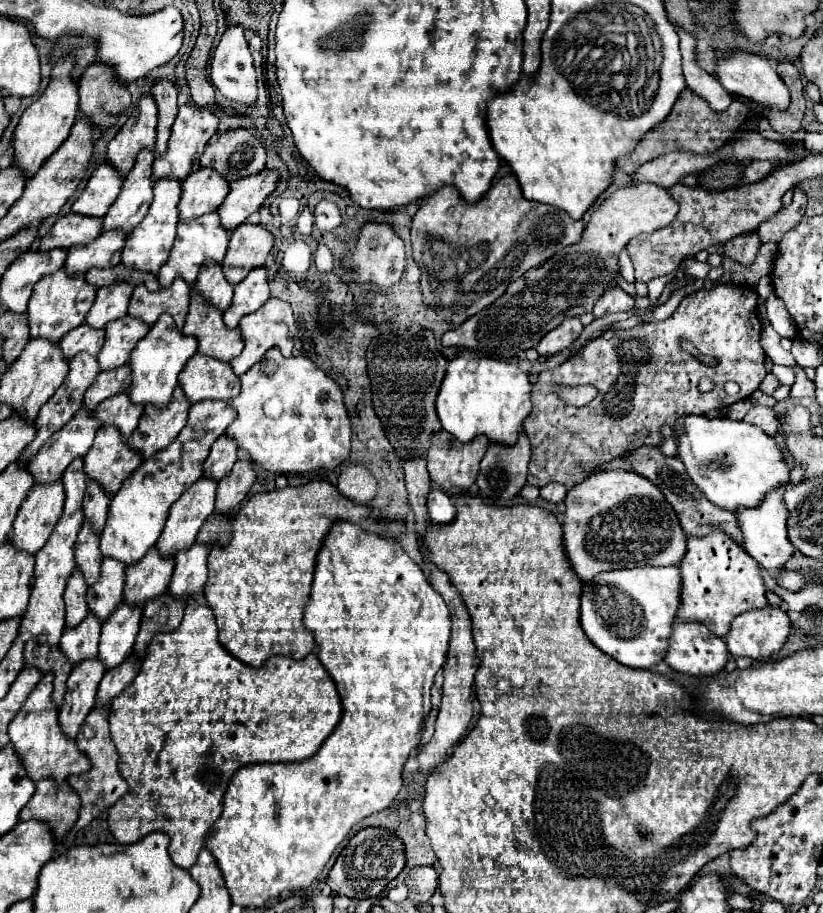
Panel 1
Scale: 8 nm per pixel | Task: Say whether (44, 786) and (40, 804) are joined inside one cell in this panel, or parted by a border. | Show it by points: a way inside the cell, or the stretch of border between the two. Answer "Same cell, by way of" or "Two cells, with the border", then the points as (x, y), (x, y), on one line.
Same cell, by way of (52, 792)

